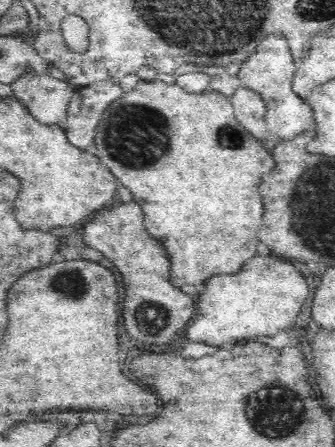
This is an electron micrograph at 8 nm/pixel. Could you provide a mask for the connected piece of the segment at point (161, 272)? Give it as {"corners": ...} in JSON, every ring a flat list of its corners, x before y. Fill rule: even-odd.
{"corners":[[134,202,107,207,96,212,98,216,86,224,84,240,90,248,100,250,110,258,122,275,126,298,122,316,128,334,148,344,166,344,174,334,184,328,196,314,196,298,170,284,170,260,166,248,152,238,144,228,142,208],[136,248,136,254,134,254]]}

